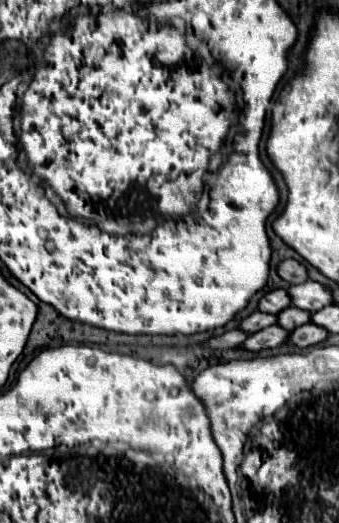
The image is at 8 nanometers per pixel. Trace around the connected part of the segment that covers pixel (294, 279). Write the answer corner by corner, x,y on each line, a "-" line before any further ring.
282,260
276,268
278,276
290,284
302,284
306,282
306,268
298,260

